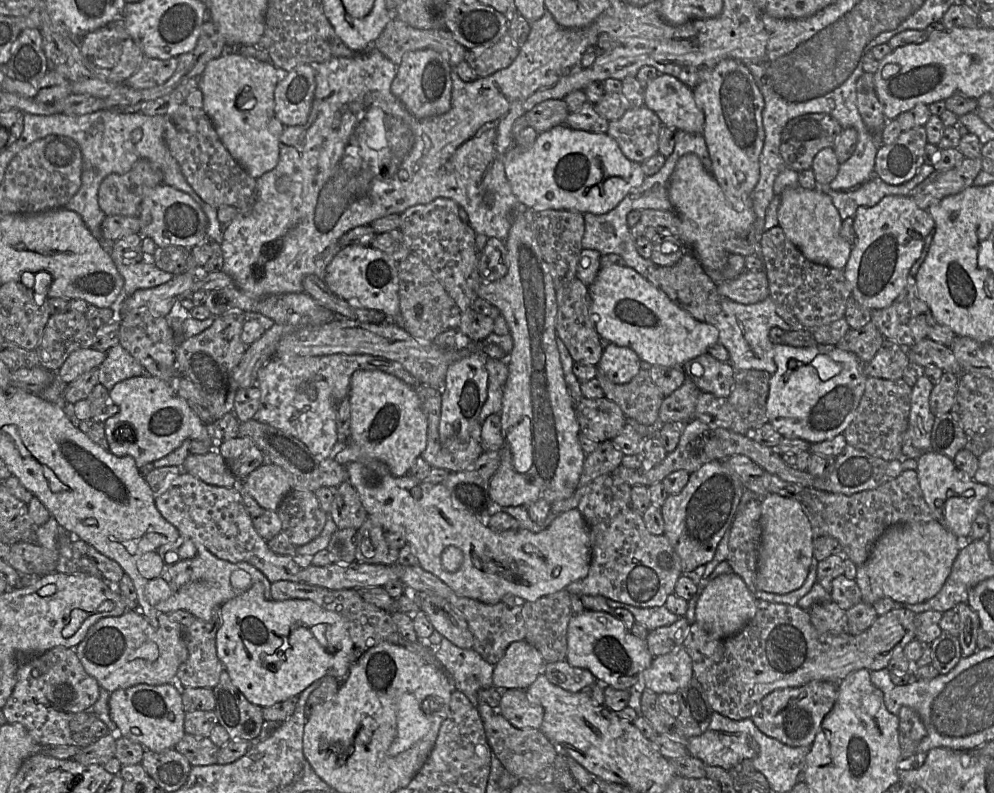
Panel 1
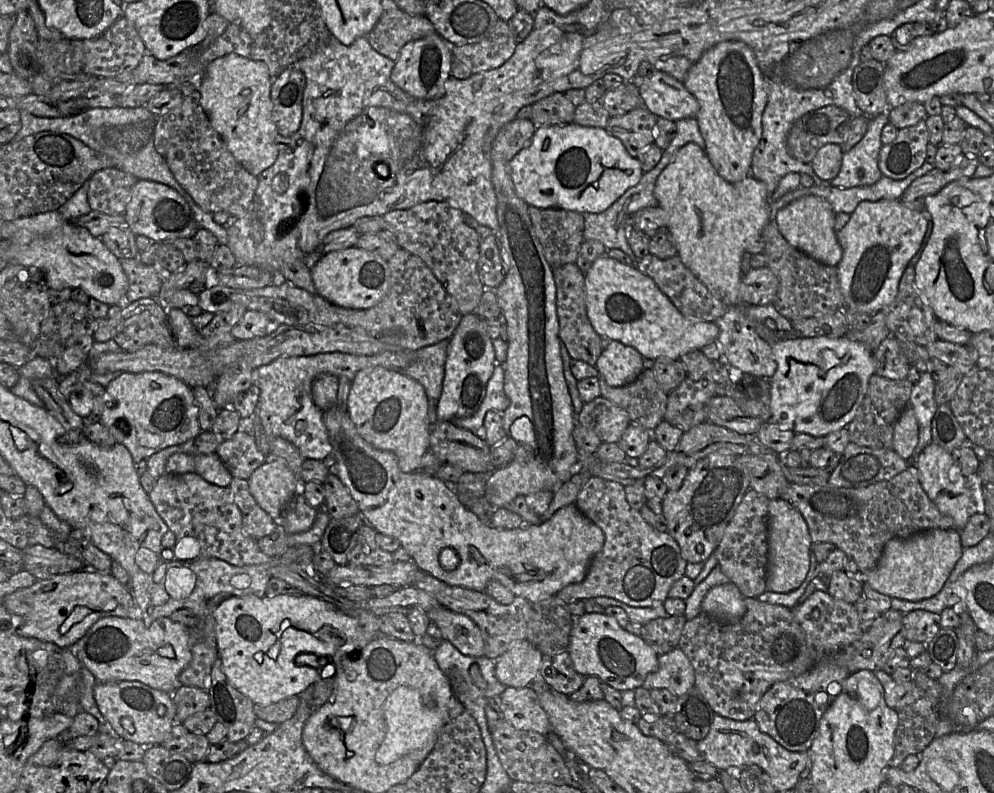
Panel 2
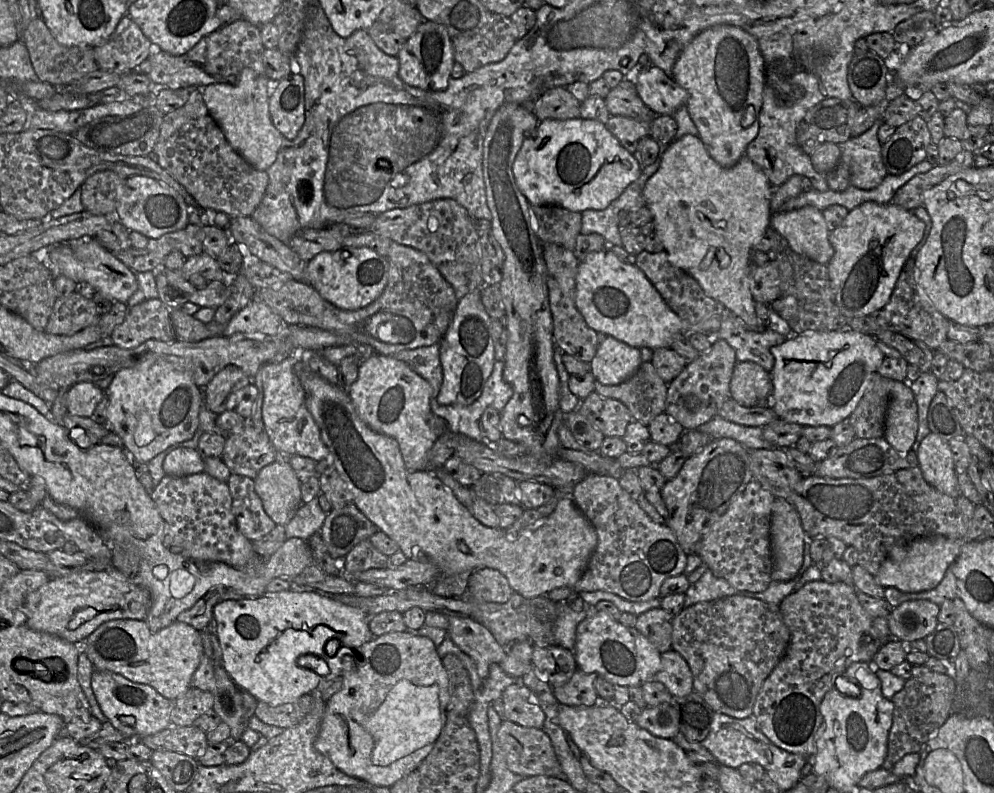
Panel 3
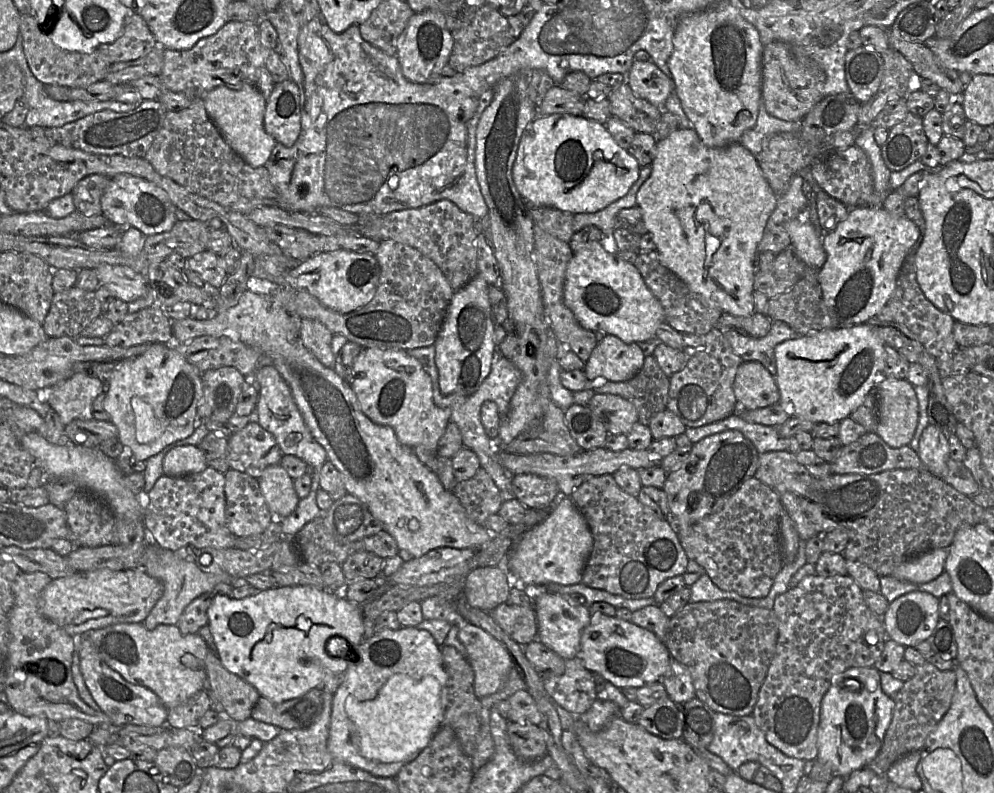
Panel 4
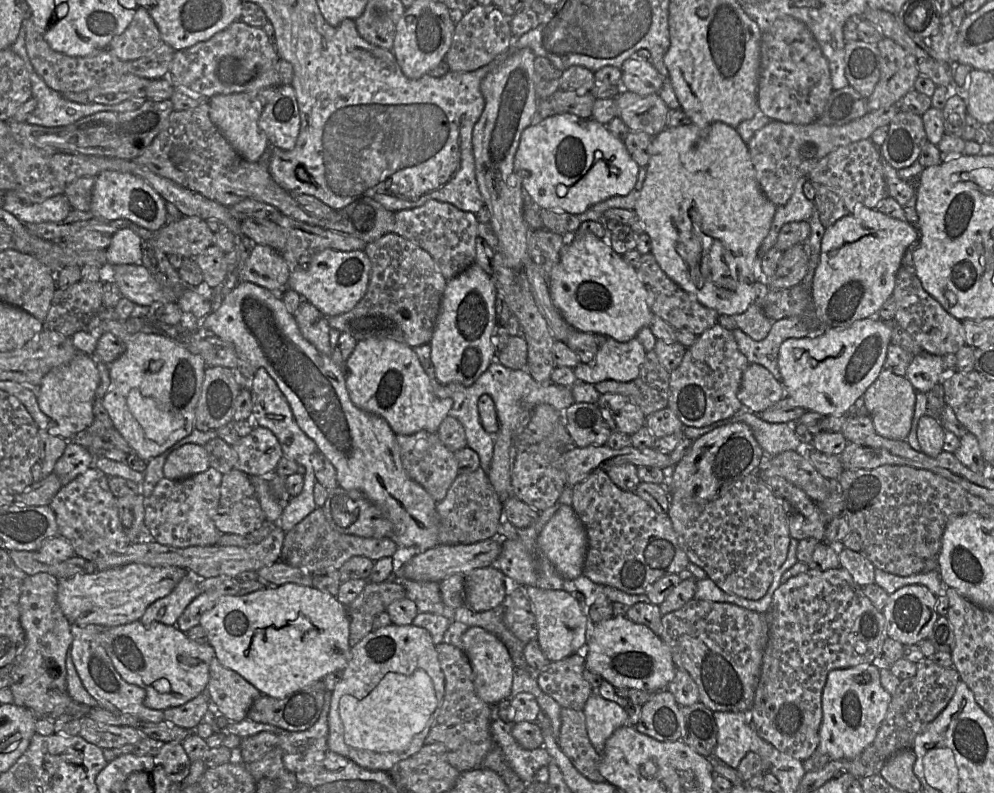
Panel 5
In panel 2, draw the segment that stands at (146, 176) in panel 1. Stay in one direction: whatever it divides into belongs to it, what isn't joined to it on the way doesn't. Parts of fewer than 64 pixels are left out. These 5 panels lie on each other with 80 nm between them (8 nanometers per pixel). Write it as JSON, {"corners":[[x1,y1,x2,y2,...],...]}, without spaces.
{"corners":[[106,168,89,178,87,200,92,211,123,215,131,190,139,179,116,168]]}

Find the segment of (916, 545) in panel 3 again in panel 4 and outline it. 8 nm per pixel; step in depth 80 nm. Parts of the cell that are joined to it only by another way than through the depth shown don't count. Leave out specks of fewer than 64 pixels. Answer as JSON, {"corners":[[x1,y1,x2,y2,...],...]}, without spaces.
{"corners":[[949,548,927,551,900,564,891,576,913,584,924,584,936,579,945,571]]}

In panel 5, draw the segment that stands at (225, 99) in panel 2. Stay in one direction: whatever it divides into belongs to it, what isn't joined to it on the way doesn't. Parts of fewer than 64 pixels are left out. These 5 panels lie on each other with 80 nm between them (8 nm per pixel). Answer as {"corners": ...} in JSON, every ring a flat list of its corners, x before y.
{"corners":[[247,93,219,94,208,101,209,116,229,144,248,162,258,163,270,145,267,136,259,127,263,107]]}

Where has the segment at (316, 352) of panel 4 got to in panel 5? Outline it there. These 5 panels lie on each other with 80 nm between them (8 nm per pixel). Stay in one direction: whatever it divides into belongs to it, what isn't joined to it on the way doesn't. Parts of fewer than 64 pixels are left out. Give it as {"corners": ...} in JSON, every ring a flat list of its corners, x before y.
{"corners":[[302,301,293,315,297,322,301,335,310,342,321,354,331,357,329,331,330,326,327,317,307,301]]}

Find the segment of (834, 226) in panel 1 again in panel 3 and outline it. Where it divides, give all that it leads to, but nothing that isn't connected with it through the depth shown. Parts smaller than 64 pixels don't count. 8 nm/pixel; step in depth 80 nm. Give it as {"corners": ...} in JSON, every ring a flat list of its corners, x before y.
{"corners":[[805,206,786,212,777,212,770,226,785,238,793,251,823,265,828,265,834,255,829,241,823,212]]}

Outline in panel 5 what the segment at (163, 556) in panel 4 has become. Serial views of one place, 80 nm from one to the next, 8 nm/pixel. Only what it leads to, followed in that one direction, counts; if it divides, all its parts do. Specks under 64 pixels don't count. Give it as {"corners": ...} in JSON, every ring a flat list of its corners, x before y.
{"corners":[[187,571,187,574,176,585,176,587,173,589,173,591,169,595,167,595,167,596,165,596,165,597,163,597,161,599,158,599,154,603,152,603,146,609,145,613,143,614,143,616,140,618,139,621,143,625,150,625,150,624,152,624,154,622,159,622,159,623,162,623,164,625,173,625,173,626,176,626,176,623,177,623,179,617,184,612,184,610,186,609,186,607,199,594,199,581,201,579,207,579,207,578,201,578,196,573]]}

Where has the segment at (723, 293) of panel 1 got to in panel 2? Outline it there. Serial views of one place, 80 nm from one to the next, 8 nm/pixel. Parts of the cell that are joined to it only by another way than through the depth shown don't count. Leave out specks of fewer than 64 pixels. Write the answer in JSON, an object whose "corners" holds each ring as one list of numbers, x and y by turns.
{"corners":[[765,266,751,269,743,275,739,287,742,304,772,304,779,288,779,280,773,271]]}

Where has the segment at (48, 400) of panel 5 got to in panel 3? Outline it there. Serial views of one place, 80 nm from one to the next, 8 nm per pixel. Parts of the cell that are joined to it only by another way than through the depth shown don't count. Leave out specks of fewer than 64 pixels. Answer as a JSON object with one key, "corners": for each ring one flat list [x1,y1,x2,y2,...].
{"corners":[[79,382,68,389,67,412,80,417,91,417,103,398,104,391,92,382]]}

